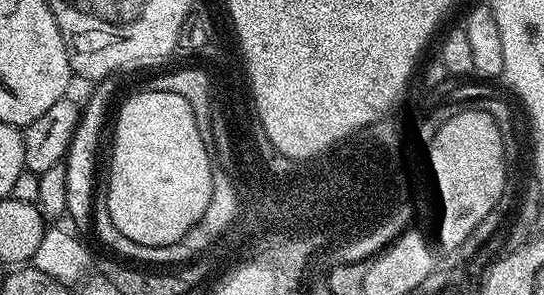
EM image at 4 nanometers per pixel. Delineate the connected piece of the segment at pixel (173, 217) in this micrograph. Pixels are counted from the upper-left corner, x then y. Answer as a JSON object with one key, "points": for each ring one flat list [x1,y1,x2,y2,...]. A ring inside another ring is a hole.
{"points":[[148,90,148,92,139,92,136,96,131,96,127,101,124,102,123,105,119,108,119,117,114,117,113,126,115,122,115,138,110,141,112,146,112,158,111,158,111,166,109,169,109,175,106,177,108,182,108,204,109,204,109,213,110,217,113,218,113,223,117,226,118,230,121,230,121,234,125,234,126,237,133,239,133,241,140,243,142,246,153,246,153,247,161,247,161,246,169,246,170,244,175,244,179,241,186,241,187,235,194,225,201,219,202,215,206,212,206,207,209,206,210,198,211,198,211,173,213,167,213,156,209,151,209,146,205,142,201,142,201,137,197,130,197,122,195,121,195,115,193,114,193,110,189,106,189,102,185,102,185,98,181,98,181,94,173,94,172,92,156,92,154,90]]}

